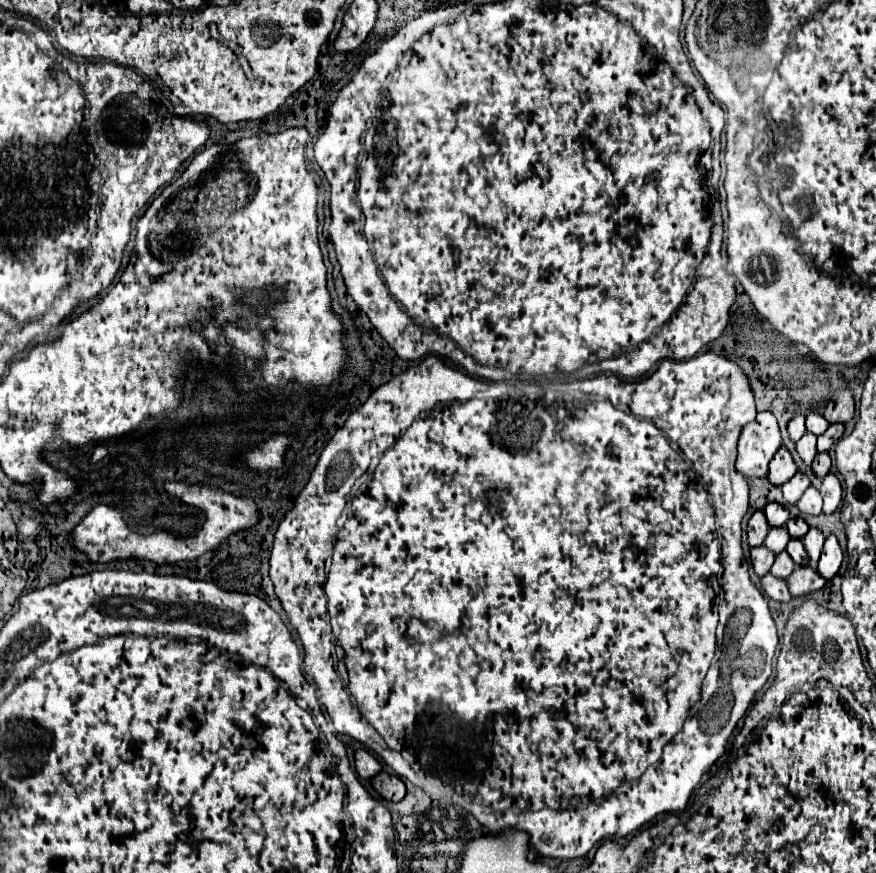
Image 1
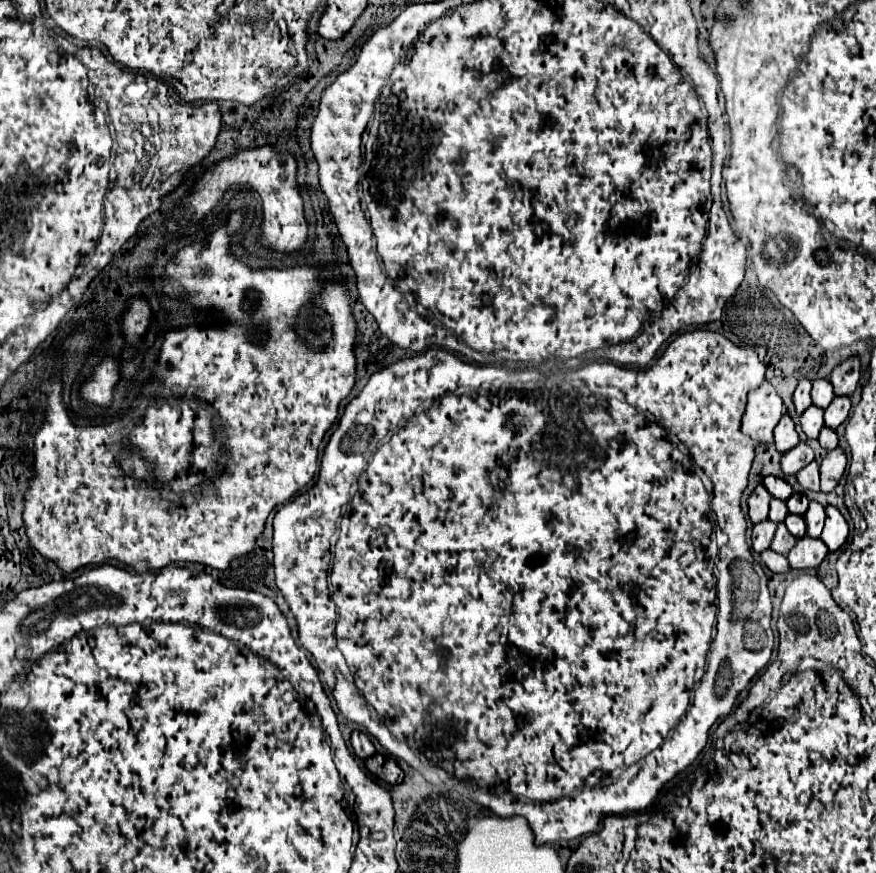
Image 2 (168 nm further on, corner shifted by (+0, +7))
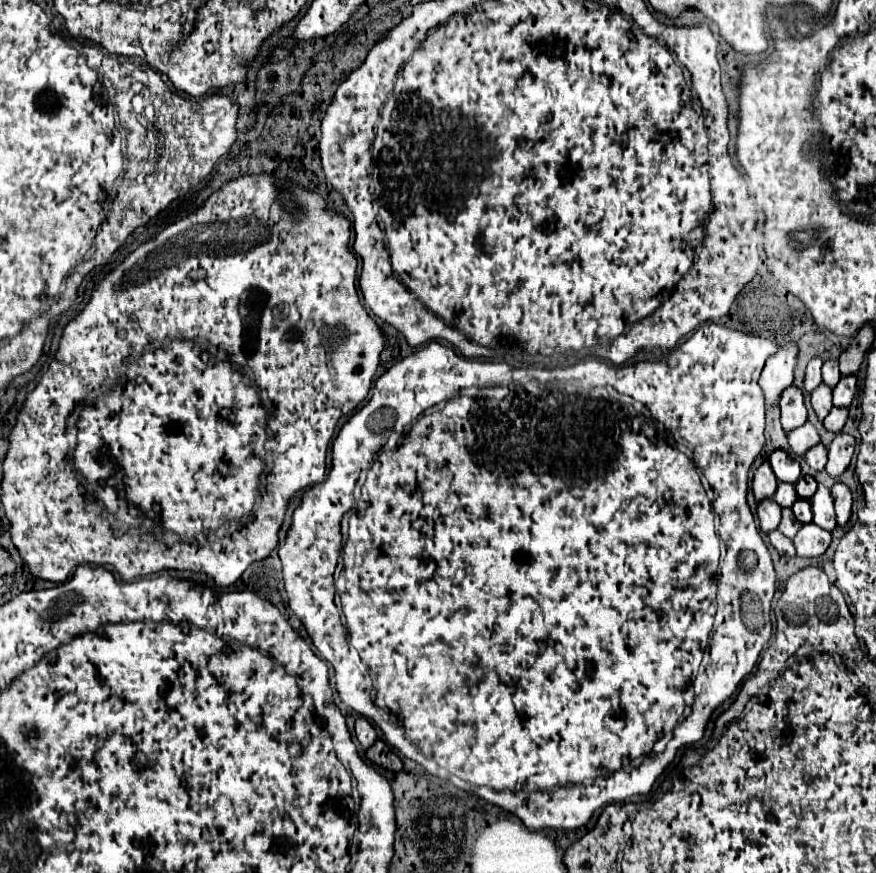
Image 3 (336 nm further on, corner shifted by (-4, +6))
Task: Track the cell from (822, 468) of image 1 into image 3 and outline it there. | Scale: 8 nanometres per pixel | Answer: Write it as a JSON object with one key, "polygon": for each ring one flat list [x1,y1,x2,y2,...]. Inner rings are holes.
{"polygon":[[832,408,830,410,832,414,828,414,828,418,824,420,824,428,828,432,834,432,834,434,840,434,842,432,842,426,848,418,848,410,846,408]]}

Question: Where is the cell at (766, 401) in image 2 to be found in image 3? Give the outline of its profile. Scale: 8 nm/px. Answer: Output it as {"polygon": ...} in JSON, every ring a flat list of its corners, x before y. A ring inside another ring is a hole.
{"polygon":[[786,344,774,356,768,358,760,376,760,388,764,392,766,406,776,406,780,402,782,392,792,384,796,354,798,348,794,344]]}

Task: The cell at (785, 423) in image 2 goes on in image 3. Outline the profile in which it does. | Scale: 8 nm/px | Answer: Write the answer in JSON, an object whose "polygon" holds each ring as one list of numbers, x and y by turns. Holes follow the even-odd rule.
{"polygon":[[790,386,786,394,780,398,780,410,782,410,782,428,784,432,792,432,806,422,806,406,804,406,804,394,800,388]]}

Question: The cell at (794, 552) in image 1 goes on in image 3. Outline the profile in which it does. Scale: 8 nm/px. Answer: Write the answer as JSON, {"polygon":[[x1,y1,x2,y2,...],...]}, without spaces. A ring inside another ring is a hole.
{"polygon":[[796,500,794,506,792,506,792,512,796,516,798,522,802,524,808,524,812,522,812,514,810,514,810,502,808,500]]}

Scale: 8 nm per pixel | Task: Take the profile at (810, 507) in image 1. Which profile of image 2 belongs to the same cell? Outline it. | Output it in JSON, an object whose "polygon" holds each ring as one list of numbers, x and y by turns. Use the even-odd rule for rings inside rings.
{"polygon":[[812,461,810,465,802,467,802,471,798,471,798,483,802,485,804,491,820,491,820,479,818,479,818,461]]}

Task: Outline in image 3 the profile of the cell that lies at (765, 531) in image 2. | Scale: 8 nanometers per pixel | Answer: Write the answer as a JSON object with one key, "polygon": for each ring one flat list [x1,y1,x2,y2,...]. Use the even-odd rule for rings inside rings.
{"polygon":[[774,498,762,500,758,504,758,520,760,520,762,534,770,534,772,530,778,528,778,524,780,524,780,506,774,502]]}

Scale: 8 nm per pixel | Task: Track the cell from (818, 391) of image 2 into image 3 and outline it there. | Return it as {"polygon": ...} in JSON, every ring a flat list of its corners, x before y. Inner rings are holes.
{"polygon":[[828,360,822,366,822,382,830,388,834,388,840,380,840,370,838,370,838,362,836,360]]}

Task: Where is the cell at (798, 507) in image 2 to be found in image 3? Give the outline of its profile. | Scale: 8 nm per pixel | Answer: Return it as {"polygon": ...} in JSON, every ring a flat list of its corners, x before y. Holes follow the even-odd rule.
{"polygon":[[804,476,804,478,800,478,798,482,796,482,796,494,798,494,798,498,800,500,810,500,812,496,814,496,814,492,816,492,816,480,812,478,812,476]]}

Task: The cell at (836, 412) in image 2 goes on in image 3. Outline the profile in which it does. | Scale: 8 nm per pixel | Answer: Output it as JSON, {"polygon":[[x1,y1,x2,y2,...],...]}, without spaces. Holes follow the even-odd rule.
{"polygon":[[856,376,840,378,838,386,834,388,834,406,836,408,850,408,852,400,856,396]]}

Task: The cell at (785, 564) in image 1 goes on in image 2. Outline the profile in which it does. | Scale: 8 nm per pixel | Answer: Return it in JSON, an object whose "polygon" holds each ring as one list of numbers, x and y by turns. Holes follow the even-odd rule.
{"polygon":[[782,523,782,525,778,525,778,529,776,529,776,535,774,535,774,539,772,539,772,549,774,551,778,551,778,553,782,553,782,555,786,555,792,547,794,547,794,543,796,543,796,537,786,529,786,525]]}

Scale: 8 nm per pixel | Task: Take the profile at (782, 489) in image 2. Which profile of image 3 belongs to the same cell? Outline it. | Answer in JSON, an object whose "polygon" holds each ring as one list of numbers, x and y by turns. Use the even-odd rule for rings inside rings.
{"polygon":[[776,450,772,456,770,456,770,466,778,478,778,482,786,482,786,484,796,484,800,480,800,464,790,458,786,452,782,450]]}

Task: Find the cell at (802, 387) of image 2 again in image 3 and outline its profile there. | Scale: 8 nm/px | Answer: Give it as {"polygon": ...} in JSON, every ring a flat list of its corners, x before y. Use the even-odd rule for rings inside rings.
{"polygon":[[812,358,808,362,808,368,806,368,806,378,804,378,804,390,810,394,812,390,816,390,820,386,820,368,822,368,822,360,820,358]]}

